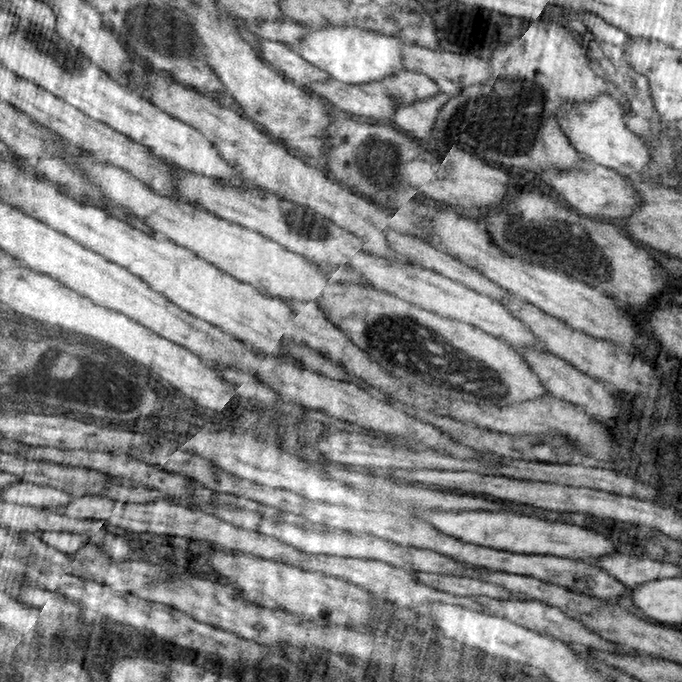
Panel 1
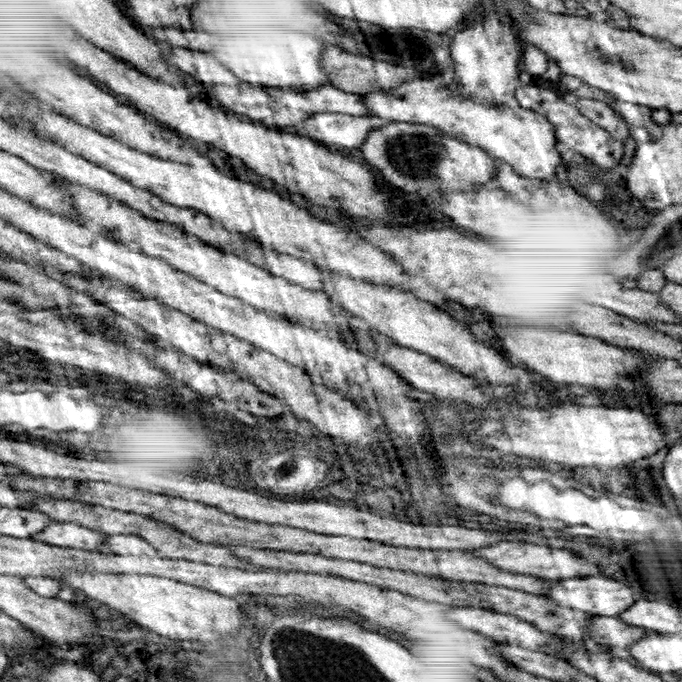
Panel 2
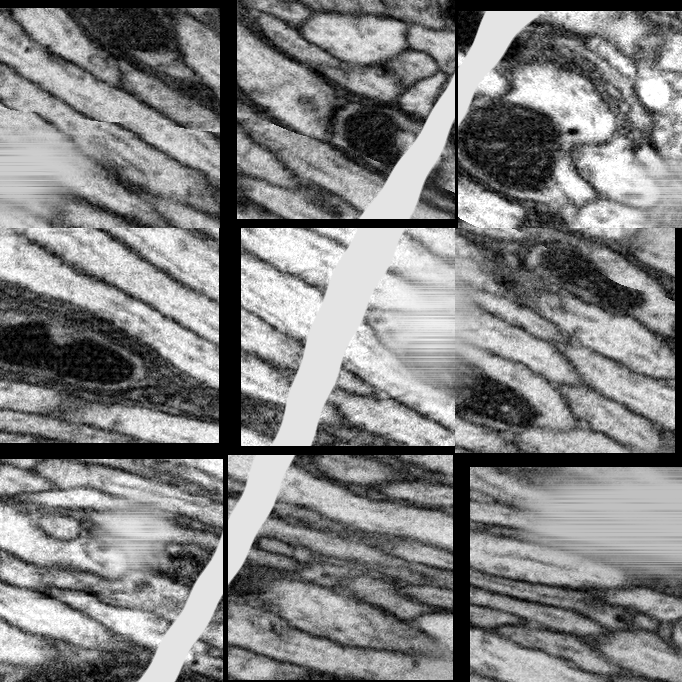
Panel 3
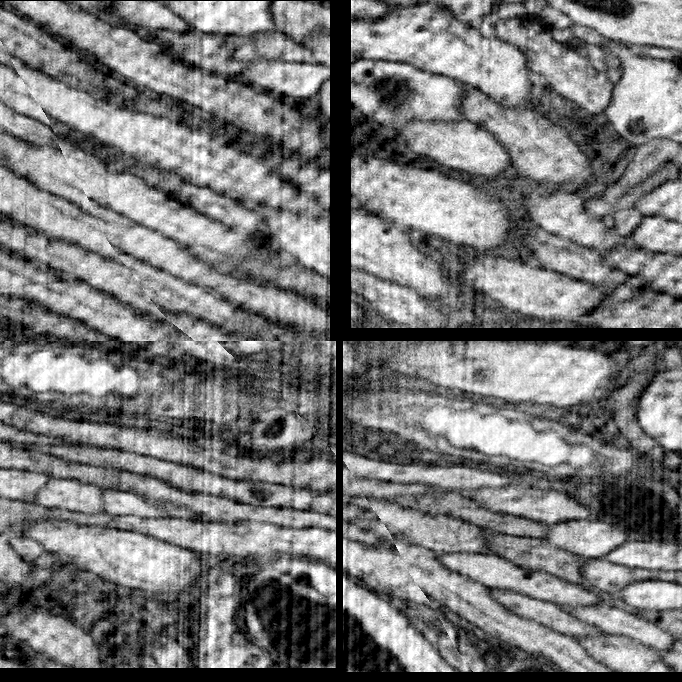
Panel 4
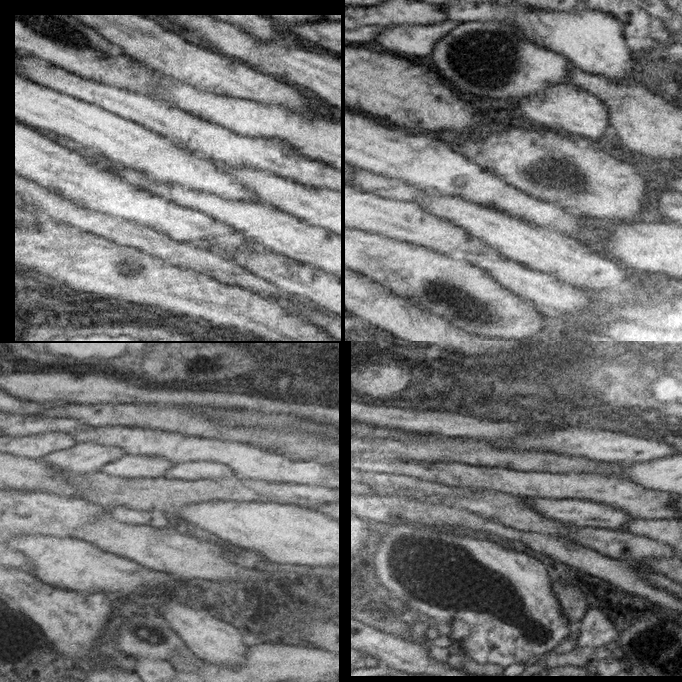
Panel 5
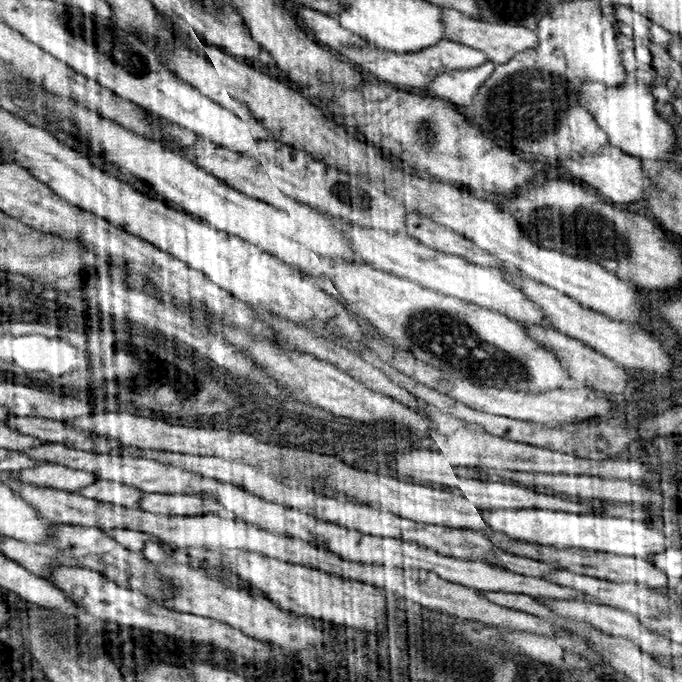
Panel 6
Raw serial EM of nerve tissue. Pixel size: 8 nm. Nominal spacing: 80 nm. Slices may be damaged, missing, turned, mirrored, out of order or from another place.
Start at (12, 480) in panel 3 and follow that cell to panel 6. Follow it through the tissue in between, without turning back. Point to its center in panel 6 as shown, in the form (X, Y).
(104, 491)

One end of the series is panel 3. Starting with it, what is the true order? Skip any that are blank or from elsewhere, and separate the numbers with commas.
3, 1, 6, 5, 2, 4

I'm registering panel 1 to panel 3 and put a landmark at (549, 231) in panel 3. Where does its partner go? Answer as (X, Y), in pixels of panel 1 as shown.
(557, 215)

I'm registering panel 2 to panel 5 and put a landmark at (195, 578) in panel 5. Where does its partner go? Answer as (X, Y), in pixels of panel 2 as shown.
(100, 652)

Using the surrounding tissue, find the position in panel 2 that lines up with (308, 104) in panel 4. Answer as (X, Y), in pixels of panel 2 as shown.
(345, 151)

